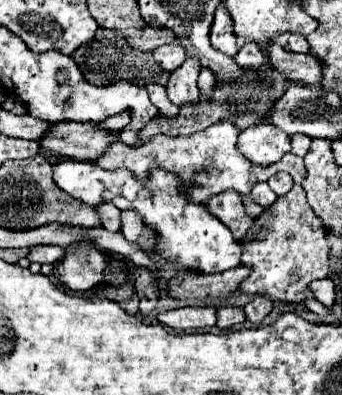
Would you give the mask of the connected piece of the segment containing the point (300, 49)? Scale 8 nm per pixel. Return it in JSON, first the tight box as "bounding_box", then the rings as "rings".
{"bounding_box":[286,35,310,53],"rings":[[[290,35],[286,49],[294,51],[294,53],[308,53],[310,51],[310,43],[306,41],[304,35]]]}

